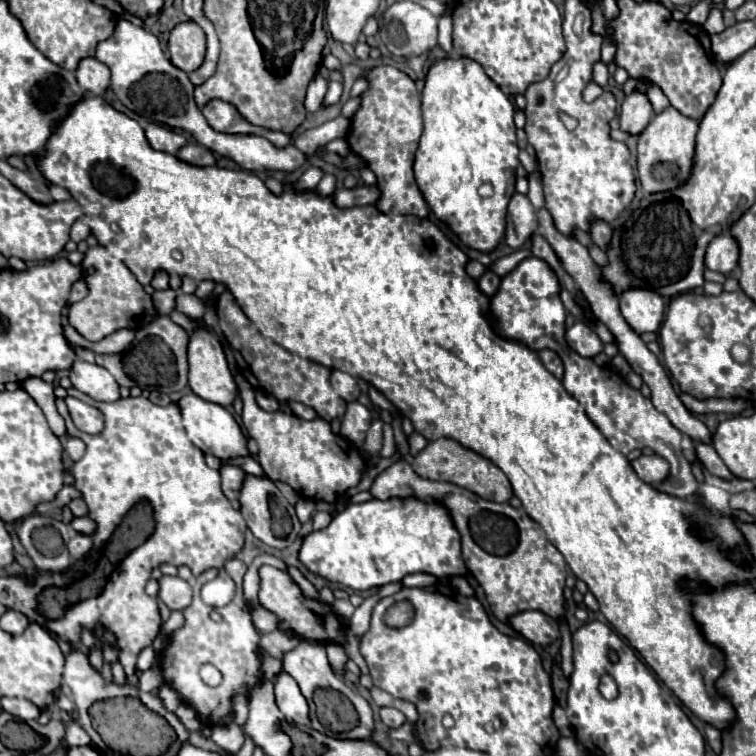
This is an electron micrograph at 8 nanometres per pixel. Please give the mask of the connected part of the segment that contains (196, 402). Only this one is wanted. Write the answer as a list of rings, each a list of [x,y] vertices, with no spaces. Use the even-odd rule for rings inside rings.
[[[195,394],[183,396],[179,400],[179,408],[183,414],[183,426],[191,438],[191,442],[201,448],[203,454],[213,454],[219,460],[231,460],[231,458],[239,458],[239,456],[249,456],[247,450],[247,438],[243,436],[239,424],[235,422],[235,418],[219,404],[207,402]]]

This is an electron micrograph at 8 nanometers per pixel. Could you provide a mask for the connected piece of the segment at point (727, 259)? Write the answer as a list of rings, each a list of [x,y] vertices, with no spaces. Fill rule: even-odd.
[[[721,234],[711,240],[707,254],[705,254],[705,266],[709,270],[729,274],[739,264],[739,244],[731,234]]]

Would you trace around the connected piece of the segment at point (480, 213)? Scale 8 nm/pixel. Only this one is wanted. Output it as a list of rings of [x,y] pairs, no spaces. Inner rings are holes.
[[[445,58],[445,60],[439,60],[435,62],[431,68],[429,68],[429,74],[427,74],[427,80],[425,80],[425,88],[423,88],[423,122],[425,122],[425,130],[423,130],[423,136],[421,136],[421,142],[419,142],[419,148],[417,148],[417,154],[415,154],[415,180],[417,180],[417,186],[425,198],[425,202],[429,204],[429,208],[433,210],[433,214],[445,222],[451,232],[467,246],[467,248],[473,248],[473,250],[479,250],[479,252],[491,252],[497,248],[497,244],[501,242],[501,238],[505,236],[505,216],[507,216],[507,204],[511,200],[511,196],[515,194],[515,170],[519,166],[519,160],[517,160],[517,154],[520,149],[517,148],[516,127],[513,124],[513,116],[515,116],[515,108],[513,104],[509,102],[509,98],[499,90],[499,86],[485,74],[485,70],[469,60],[469,58]],[[481,184],[491,184],[493,186],[493,194],[483,198],[479,196],[479,188]]]

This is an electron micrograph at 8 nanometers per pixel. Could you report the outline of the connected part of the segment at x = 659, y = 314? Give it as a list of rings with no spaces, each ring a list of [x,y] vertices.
[[[629,290],[619,298],[619,310],[637,334],[657,332],[663,322],[663,298],[649,290]]]

